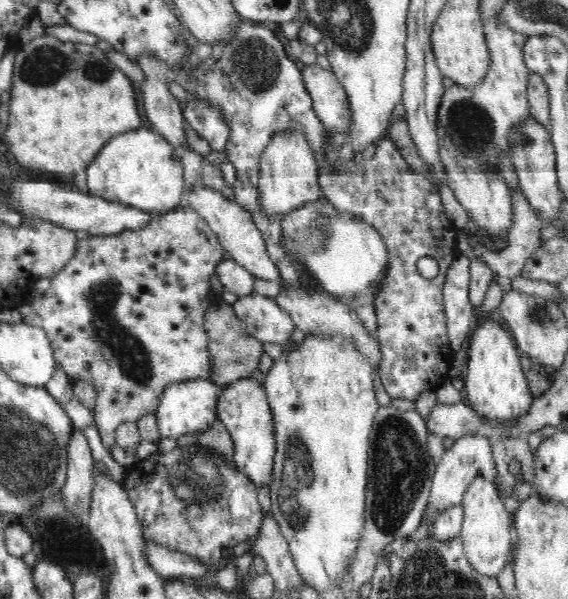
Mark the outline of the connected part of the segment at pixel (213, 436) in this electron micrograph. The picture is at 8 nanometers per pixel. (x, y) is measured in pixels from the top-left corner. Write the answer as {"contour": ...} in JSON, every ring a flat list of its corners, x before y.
{"contour":[[216,419,214,424,210,426,208,432,204,434,186,434,177,439,180,446,184,445,200,445,210,447,212,450,218,451,222,455,222,460,226,459,228,463,232,463,234,454,234,445,226,426]]}

